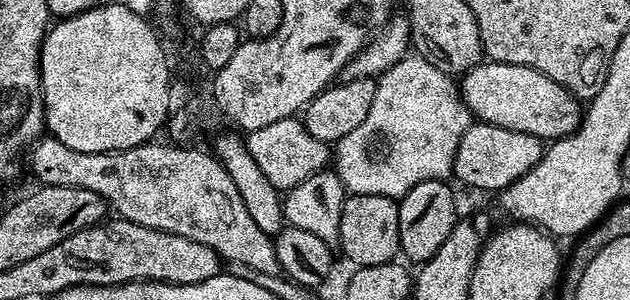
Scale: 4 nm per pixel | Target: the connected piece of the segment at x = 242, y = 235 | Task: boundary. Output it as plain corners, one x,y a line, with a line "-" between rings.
42,137
28,152
26,163
30,171
32,167
37,184
90,189
90,193
105,199
119,218
210,245
225,264
237,263
249,267
252,273
281,274
273,236
258,229
238,189
234,189
230,173
226,173
215,154
207,155
192,147
196,145
160,142
149,141
125,151
78,153
78,149
62,145
62,141

